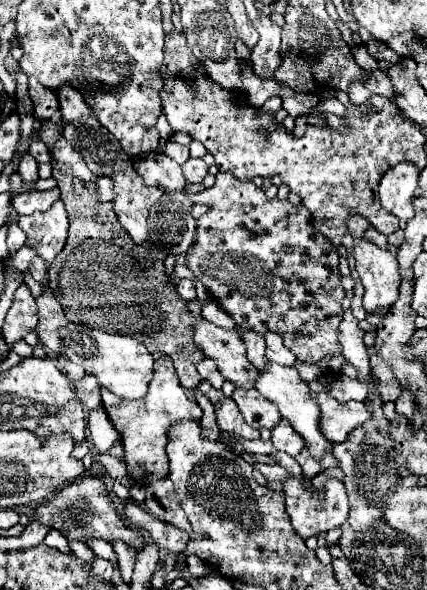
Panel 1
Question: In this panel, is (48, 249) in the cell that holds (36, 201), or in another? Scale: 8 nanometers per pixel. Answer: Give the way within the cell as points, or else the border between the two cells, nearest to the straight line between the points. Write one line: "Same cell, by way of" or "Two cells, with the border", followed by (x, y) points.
Two cells, with the border (19, 214), (29, 215), (33, 212), (46, 212), (47, 210), (51, 209), (51, 206), (53, 206), (53, 204), (57, 200), (60, 199)

